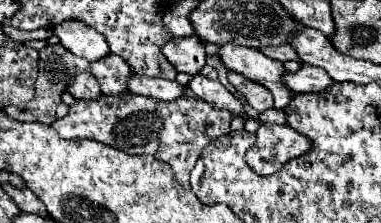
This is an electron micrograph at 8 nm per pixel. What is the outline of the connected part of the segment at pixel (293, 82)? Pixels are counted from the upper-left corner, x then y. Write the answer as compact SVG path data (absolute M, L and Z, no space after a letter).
M301 65L297 73L289 73L285 75L285 79L289 79L285 81L289 87L295 87L295 93L301 93L301 91L319 93L321 89L329 89L331 85L335 85L335 81L331 81L331 77L323 73L323 69L311 67L311 65Z

